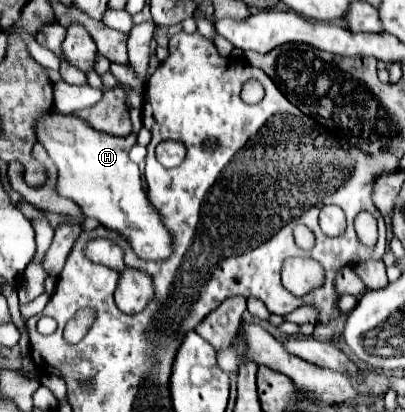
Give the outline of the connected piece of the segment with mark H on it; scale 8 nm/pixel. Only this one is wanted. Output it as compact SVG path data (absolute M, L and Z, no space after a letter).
M52 109L36 123L36 137L58 169L58 197L72 199L86 217L94 217L100 225L124 235L140 259L160 261L172 253L172 235L148 203L138 165L128 157L128 149L136 143L136 133L128 137L98 133L80 117Z

